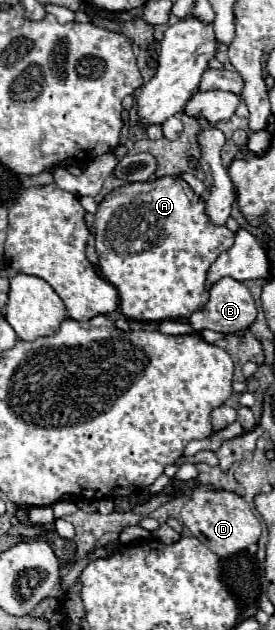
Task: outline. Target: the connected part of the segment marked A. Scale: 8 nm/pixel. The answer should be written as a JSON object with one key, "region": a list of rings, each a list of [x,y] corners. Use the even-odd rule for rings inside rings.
{"region":[[[162,176],[162,178],[154,178],[148,182],[132,182],[126,186],[120,186],[116,190],[112,190],[98,206],[98,212],[94,215],[94,227],[96,236],[96,252],[100,258],[100,272],[104,274],[104,278],[118,290],[120,294],[120,312],[130,318],[130,320],[138,320],[138,322],[164,322],[164,320],[188,320],[196,310],[200,310],[206,302],[208,302],[208,290],[206,290],[206,276],[210,266],[216,262],[216,258],[230,250],[234,244],[234,232],[228,230],[226,226],[218,226],[212,224],[208,214],[206,214],[206,204],[200,196],[194,194],[194,190],[180,178],[180,176]]]}

